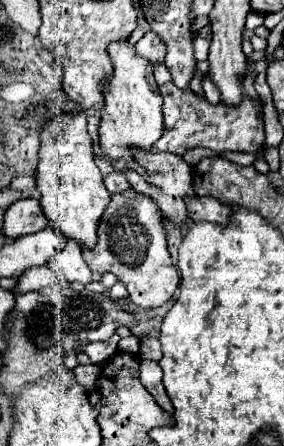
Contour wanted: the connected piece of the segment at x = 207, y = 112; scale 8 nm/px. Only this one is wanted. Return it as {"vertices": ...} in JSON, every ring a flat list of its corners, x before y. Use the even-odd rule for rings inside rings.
{"vertices":[[173,82,159,88,165,104,165,132,155,142,155,150,171,152,171,154,185,154,189,148,209,148,215,152,223,150,237,150,237,152,257,152,265,142,263,122,257,118,255,104,245,96,243,104,237,108,229,108,225,104,211,106,207,100,201,100,193,94,191,88,181,90,175,88]]}

